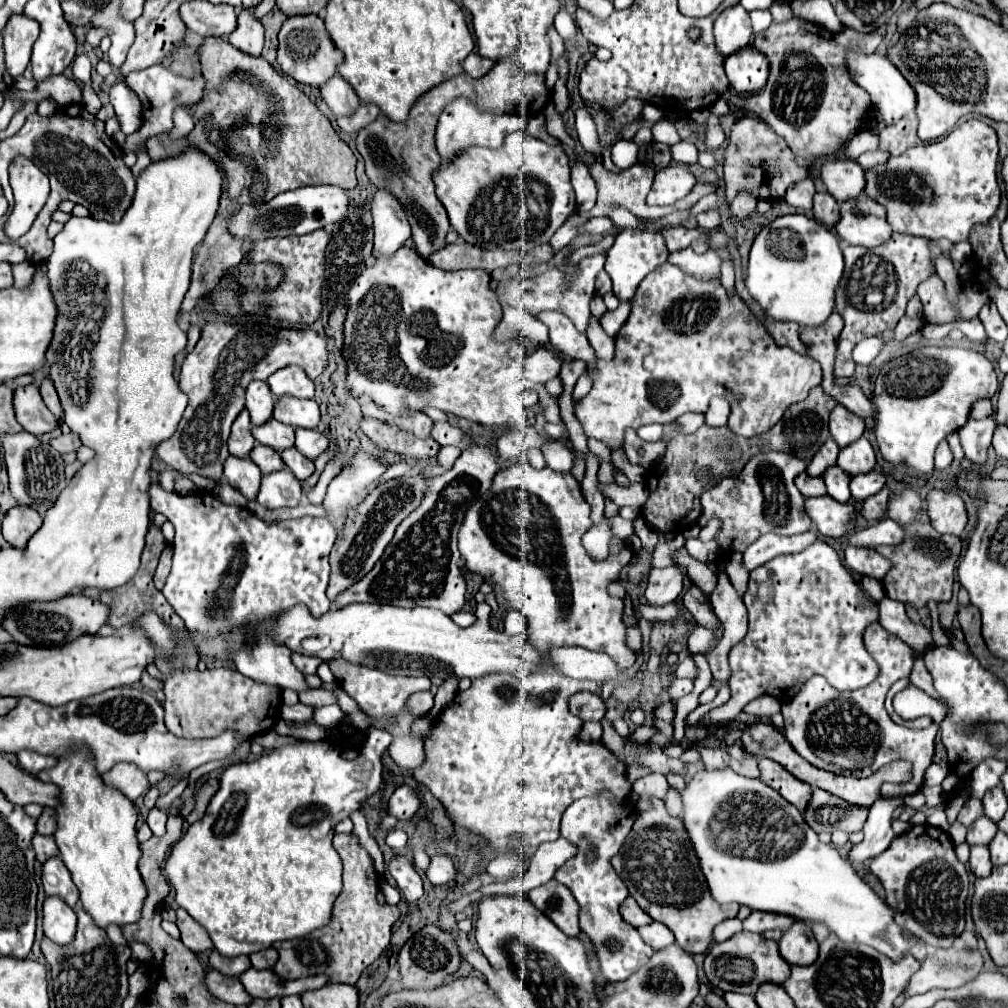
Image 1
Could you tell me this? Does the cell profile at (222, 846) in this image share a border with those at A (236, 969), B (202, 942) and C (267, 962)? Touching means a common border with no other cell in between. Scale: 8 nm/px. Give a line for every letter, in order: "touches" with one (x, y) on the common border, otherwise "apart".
A: touches (228, 956)
B: touches (199, 923)
C: touches (261, 950)

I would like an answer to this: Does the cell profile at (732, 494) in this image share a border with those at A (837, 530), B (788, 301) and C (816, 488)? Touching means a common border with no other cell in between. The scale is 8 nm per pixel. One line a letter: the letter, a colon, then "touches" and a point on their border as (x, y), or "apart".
A: touches (807, 514)
B: apart
C: touches (795, 484)

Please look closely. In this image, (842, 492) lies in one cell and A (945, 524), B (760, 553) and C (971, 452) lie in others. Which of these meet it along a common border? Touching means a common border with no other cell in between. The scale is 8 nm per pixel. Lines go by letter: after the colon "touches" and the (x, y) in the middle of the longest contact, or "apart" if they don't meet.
A: apart
B: apart
C: apart

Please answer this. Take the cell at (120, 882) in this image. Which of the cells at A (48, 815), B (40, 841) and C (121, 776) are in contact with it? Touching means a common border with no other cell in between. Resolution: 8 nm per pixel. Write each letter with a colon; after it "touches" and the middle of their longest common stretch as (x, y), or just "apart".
A: touches (56, 821)
B: touches (56, 845)
C: touches (115, 789)

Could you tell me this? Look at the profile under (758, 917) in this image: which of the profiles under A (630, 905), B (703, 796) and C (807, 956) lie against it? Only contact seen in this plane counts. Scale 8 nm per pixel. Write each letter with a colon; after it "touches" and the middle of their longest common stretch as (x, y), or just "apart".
A: apart
B: touches (776, 912)
C: touches (790, 926)

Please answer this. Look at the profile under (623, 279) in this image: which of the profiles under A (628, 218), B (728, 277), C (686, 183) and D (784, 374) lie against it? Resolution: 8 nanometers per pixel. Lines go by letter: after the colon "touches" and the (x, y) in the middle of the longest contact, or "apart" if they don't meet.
A: touches (634, 228)
B: apart
C: apart
D: touches (645, 276)

